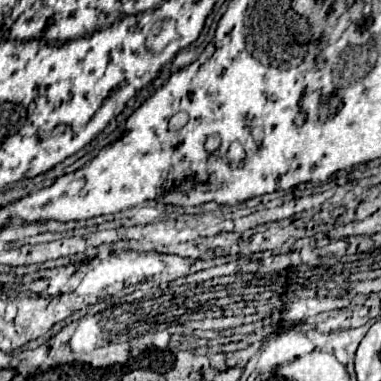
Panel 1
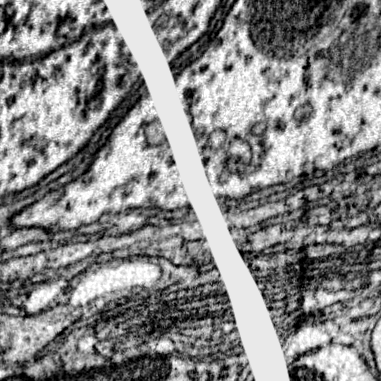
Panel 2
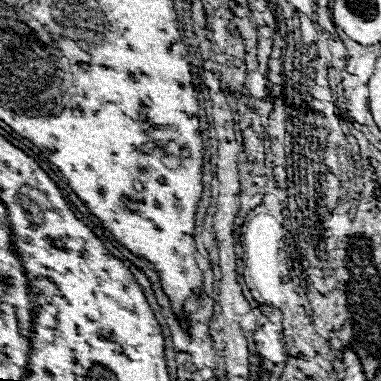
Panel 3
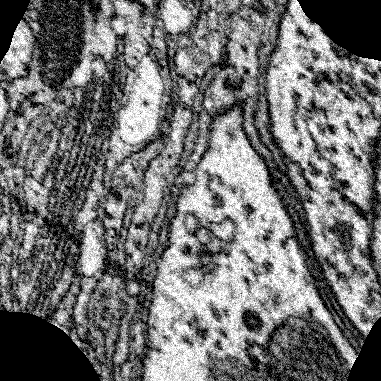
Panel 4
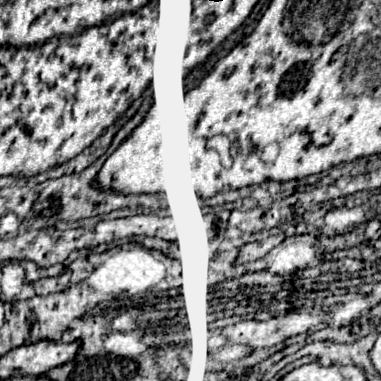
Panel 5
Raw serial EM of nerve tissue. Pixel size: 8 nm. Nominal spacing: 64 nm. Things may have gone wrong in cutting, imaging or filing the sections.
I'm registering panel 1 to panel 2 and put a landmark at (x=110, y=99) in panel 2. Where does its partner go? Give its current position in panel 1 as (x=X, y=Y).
(x=130, y=90)

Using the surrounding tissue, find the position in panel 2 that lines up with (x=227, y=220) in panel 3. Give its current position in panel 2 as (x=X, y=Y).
(x=151, y=237)

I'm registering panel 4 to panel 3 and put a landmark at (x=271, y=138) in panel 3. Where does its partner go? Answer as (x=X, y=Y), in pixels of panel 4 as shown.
(x=97, y=211)

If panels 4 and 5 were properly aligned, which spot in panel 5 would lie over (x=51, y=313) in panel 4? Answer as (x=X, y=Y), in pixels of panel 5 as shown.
(x=368, y=261)

